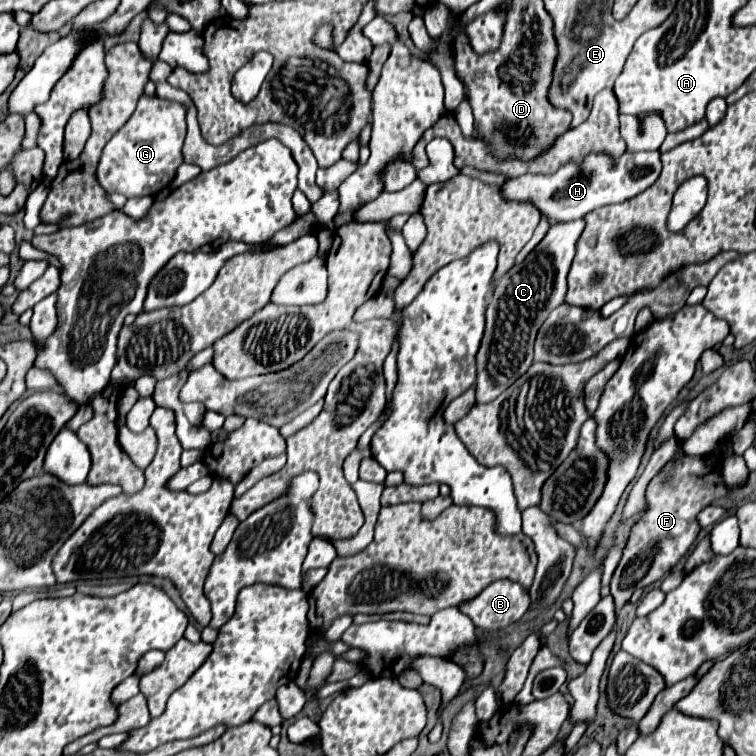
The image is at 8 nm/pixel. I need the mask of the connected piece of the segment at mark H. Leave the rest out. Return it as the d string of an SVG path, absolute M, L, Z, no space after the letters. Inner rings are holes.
M659 150L639 154L625 152L619 160L611 160L607 154L589 154L583 164L577 166L569 162L551 176L525 174L519 178L511 178L501 186L501 196L509 202L533 204L547 218L557 218L561 222L577 220L595 208L623 202L649 188L659 176L659 156Z

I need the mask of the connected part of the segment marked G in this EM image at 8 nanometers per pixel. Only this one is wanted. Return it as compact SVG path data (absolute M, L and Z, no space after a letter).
M143 94L137 110L107 142L97 166L97 180L109 194L155 196L169 188L177 168L183 164L185 106Z

